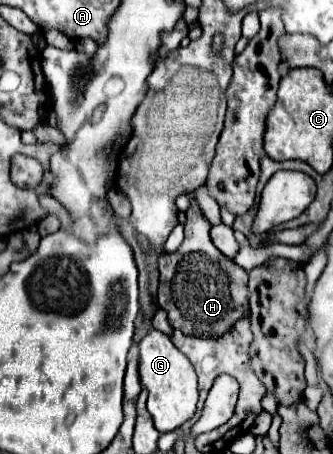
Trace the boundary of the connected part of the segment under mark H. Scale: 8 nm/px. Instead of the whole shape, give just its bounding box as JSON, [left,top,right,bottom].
[158,193,248,337]

